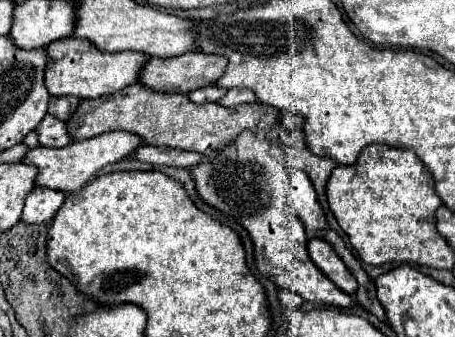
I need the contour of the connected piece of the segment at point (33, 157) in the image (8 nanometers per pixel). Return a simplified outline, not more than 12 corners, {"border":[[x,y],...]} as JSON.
{"border":[[109,132],[23,162],[37,186],[75,192],[103,166],[131,158],[143,138]]}

